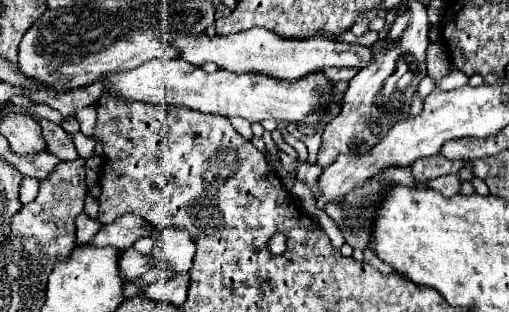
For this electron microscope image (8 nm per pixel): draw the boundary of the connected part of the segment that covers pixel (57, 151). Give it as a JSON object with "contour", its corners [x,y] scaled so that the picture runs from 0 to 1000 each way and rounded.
{"contour":[[[77,388],[77,401],[84,407],[84,439],[92,452],[96,490],[112,497],[116,510],[147,510],[151,503],[139,426],[132,426],[124,407],[96,394],[96,388]]]}

